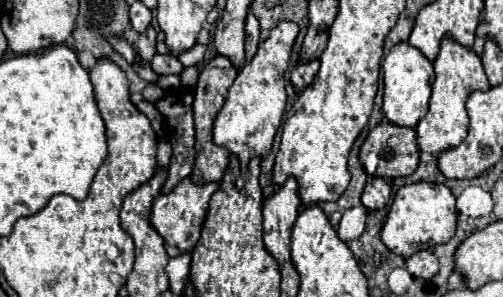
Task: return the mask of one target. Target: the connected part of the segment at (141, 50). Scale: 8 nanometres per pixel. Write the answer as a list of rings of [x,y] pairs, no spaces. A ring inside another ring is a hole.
[[[147,27],[141,35],[139,35],[139,41],[137,41],[137,53],[143,61],[151,61],[153,55],[155,55],[155,29],[153,27]]]

